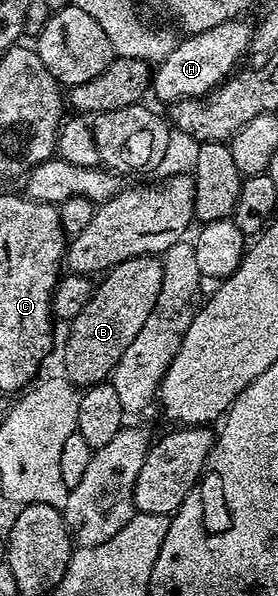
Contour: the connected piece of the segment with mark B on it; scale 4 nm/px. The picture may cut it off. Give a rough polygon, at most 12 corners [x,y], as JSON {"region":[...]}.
{"region":[[163,261],[107,269],[70,321],[68,380],[114,373],[157,310]]}

